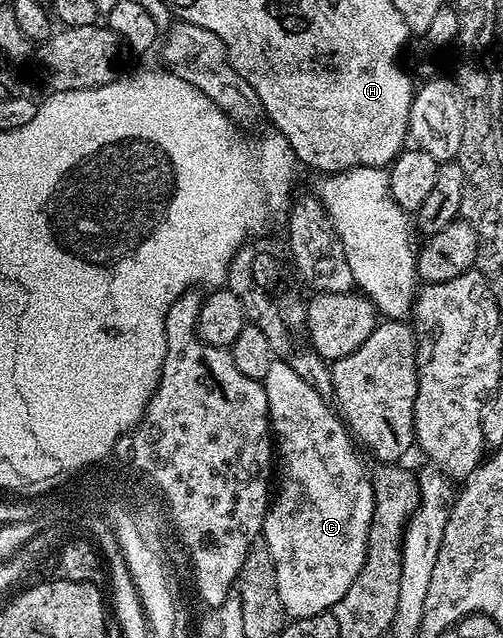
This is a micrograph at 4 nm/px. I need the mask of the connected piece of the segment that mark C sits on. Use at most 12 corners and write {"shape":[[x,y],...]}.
{"shape":[[284,358],[263,382],[281,488],[265,512],[290,620],[359,577],[373,481]]}

